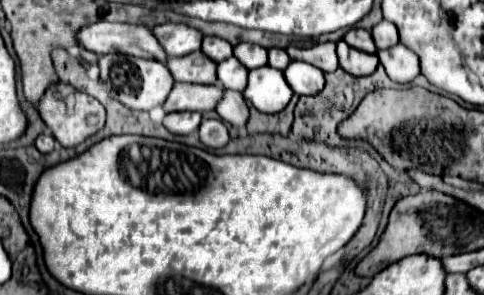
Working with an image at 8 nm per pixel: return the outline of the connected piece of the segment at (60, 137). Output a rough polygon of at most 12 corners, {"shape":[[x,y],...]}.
{"shape":[[54,83],[38,111],[62,147],[76,147],[106,123],[94,97]]}

